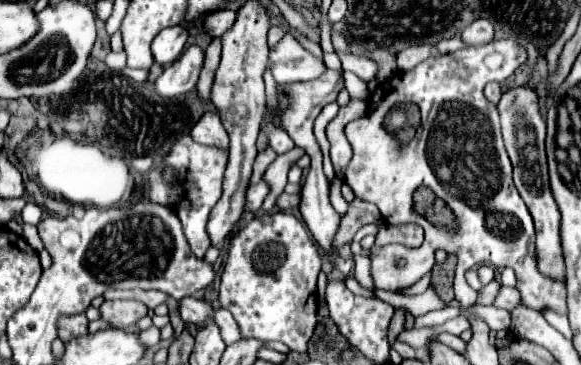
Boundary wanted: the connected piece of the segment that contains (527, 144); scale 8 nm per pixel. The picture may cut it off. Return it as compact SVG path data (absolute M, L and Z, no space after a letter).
M515 86L503 94L497 108L501 116L501 126L503 126L505 148L513 164L515 186L535 220L537 268L547 278L565 282L565 258L561 248L561 214L549 186L549 170L547 170L547 156L545 156L545 120L539 114L537 94L527 86Z

